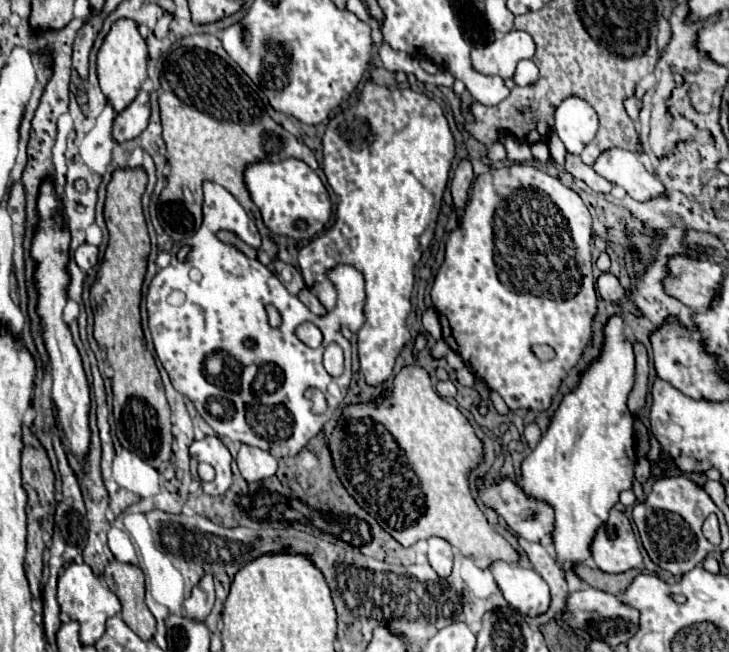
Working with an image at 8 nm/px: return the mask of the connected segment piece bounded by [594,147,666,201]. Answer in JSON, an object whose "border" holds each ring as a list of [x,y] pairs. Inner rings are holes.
{"border":[[[620,147],[604,151],[596,159],[594,171],[604,179],[624,187],[636,201],[650,201],[654,197],[666,195],[666,187],[660,183],[660,179],[646,171],[638,155],[632,151]]]}

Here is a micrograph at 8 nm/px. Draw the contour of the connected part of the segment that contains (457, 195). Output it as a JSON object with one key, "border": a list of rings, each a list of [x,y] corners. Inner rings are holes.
{"border":[[[462,159],[458,163],[458,167],[454,171],[454,179],[452,179],[452,197],[454,197],[454,205],[458,209],[458,215],[464,209],[470,185],[472,185],[472,163],[468,159]]]}

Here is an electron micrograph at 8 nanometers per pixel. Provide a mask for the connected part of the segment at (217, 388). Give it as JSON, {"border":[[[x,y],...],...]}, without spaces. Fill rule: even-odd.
{"border":[[[208,181],[204,183],[204,221],[202,221],[202,227],[188,239],[188,245],[192,245],[192,253],[188,255],[188,261],[180,263],[176,259],[176,247],[172,247],[170,265],[166,269],[160,269],[150,283],[146,307],[148,307],[148,327],[152,333],[152,341],[154,341],[158,359],[162,361],[162,367],[166,369],[174,389],[186,395],[194,403],[200,417],[220,437],[226,437],[230,441],[240,441],[244,445],[260,447],[274,457],[292,457],[308,443],[310,437],[314,437],[324,427],[326,421],[330,421],[330,417],[334,415],[334,411],[340,407],[340,403],[346,397],[352,378],[352,349],[350,341],[342,337],[338,329],[345,325],[352,333],[357,333],[364,324],[365,315],[362,311],[364,279],[352,265],[336,265],[334,269],[330,269],[326,275],[336,289],[336,307],[328,312],[326,317],[314,317],[308,311],[308,307],[302,301],[298,301],[298,297],[290,295],[284,289],[284,285],[266,265],[262,265],[258,259],[248,259],[234,245],[224,245],[220,239],[216,239],[216,231],[220,229],[234,231],[250,247],[260,247],[260,233],[254,221],[242,209],[242,205],[224,187]],[[266,305],[274,305],[282,313],[284,323],[280,327],[268,325]],[[304,321],[314,321],[324,333],[324,341],[318,349],[310,349],[298,337],[294,337],[292,331],[296,329],[296,325]],[[246,339],[252,341],[250,347],[244,345]],[[332,341],[336,341],[344,349],[346,371],[340,377],[330,377],[326,369],[322,367],[324,347]],[[214,351],[226,351],[236,361],[216,361],[216,363],[206,361],[206,357],[212,355]],[[308,387],[316,387],[326,395],[328,409],[324,415],[314,415],[310,411],[310,403],[304,399],[304,391]]]}

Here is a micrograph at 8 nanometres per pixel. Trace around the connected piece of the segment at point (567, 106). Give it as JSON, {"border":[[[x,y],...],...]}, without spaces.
{"border":[[[568,97],[556,109],[554,131],[562,139],[564,147],[572,155],[580,155],[584,147],[594,139],[598,129],[596,111],[576,97]]]}

